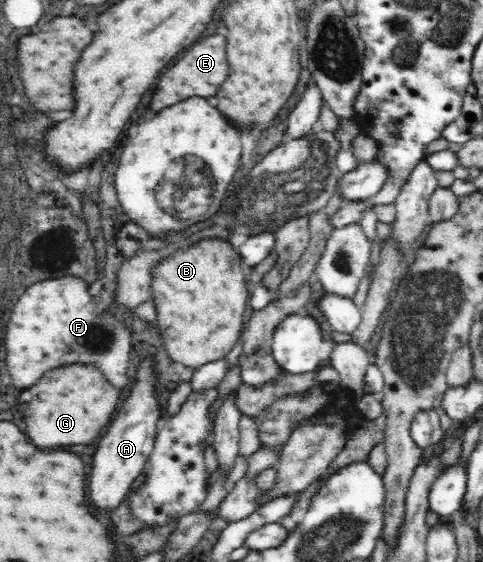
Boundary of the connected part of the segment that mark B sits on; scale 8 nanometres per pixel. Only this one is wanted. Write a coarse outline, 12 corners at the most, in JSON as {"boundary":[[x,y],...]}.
{"boundary":[[202,238],[151,267],[171,360],[224,360],[250,294],[239,252]]}

